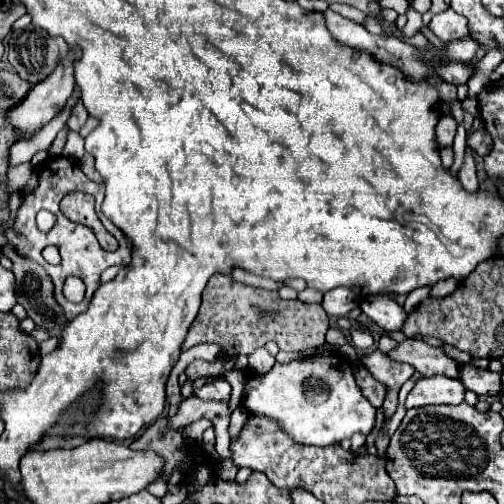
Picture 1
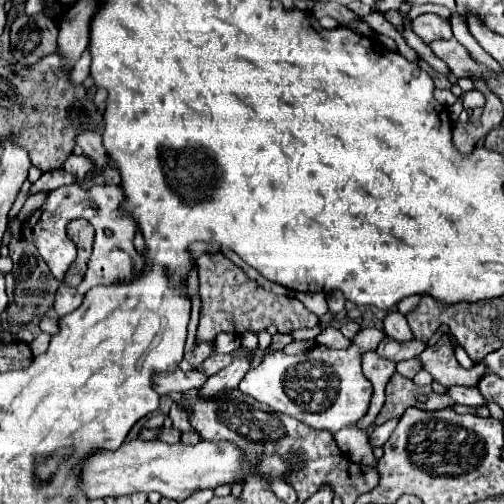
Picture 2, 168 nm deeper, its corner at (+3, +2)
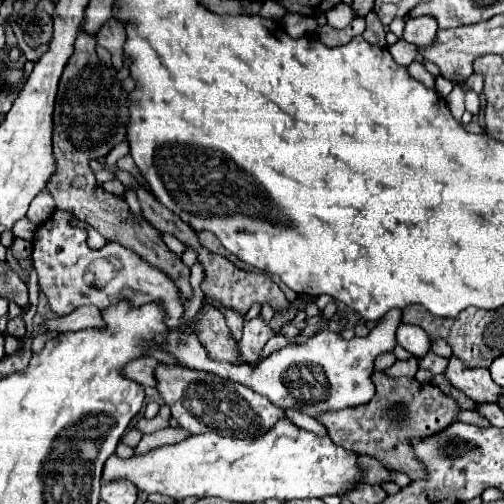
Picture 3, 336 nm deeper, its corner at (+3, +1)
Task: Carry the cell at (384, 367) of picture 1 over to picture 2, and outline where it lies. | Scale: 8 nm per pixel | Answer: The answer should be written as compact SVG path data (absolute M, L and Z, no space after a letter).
M408 359L408 361L400 361L396 363L396 371L408 379L412 379L418 371L420 371L420 361L416 359Z

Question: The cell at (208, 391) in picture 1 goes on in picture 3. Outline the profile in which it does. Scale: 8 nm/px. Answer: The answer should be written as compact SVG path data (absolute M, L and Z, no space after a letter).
M136 358L122 368L122 374L142 386L156 386L156 380L154 380L156 366L158 366L158 360L154 358Z

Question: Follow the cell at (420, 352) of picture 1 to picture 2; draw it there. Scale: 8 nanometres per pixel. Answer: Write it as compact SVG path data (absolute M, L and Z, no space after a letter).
M450 343L428 345L416 359L422 363L422 369L428 371L432 379L444 387L476 387L478 379L486 373L486 365L482 363L474 365L472 369L462 369L454 357L454 347Z

